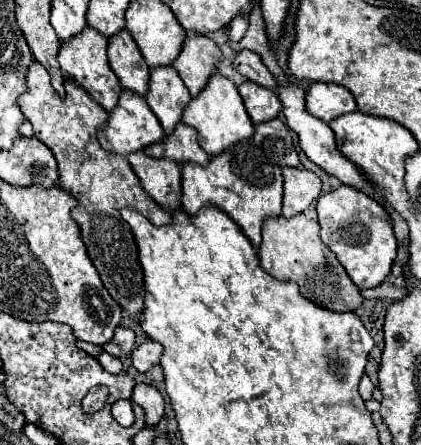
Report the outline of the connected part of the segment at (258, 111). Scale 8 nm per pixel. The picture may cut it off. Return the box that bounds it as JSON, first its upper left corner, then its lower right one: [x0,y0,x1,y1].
[239,81,281,123]

